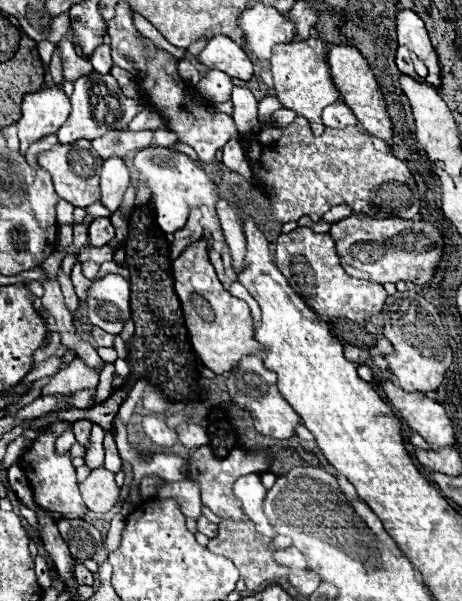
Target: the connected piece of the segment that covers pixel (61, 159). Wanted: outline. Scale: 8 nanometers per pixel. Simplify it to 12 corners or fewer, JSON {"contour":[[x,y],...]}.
{"contour":[[89,140],[39,156],[59,198],[99,202],[103,158]]}

